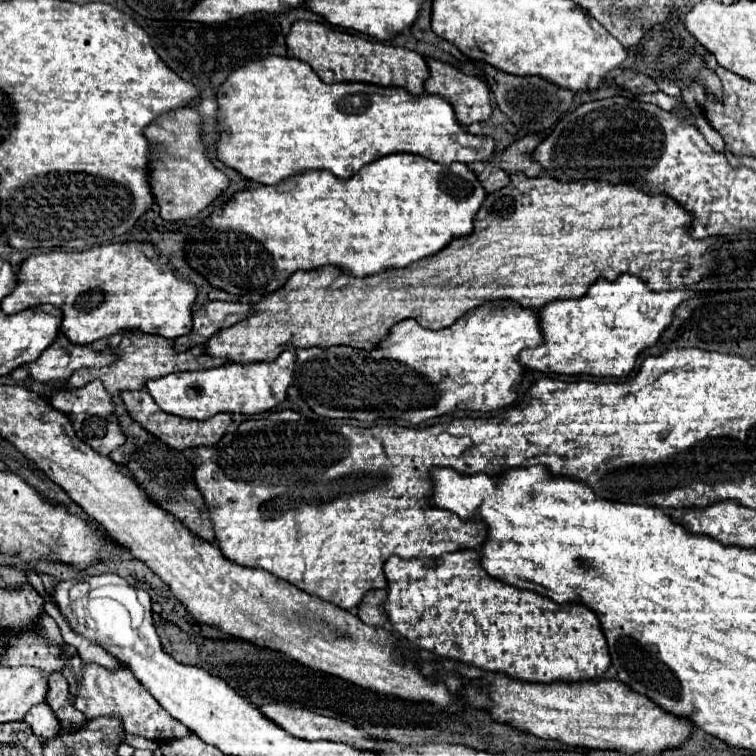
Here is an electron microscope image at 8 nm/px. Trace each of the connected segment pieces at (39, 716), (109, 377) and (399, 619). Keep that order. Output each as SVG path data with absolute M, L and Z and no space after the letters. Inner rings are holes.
M49 704L33 706L33 710L29 710L29 714L25 716L25 722L31 726L33 734L39 738L53 738L61 728Z
M125 332L123 334L115 334L113 338L109 338L113 350L119 354L119 360L105 366L105 368L81 368L77 370L69 380L67 386L69 388L79 388L89 384L91 380L99 378L105 386L105 390L109 394L115 392L123 392L123 390L141 390L145 386L147 380L153 378L161 378L173 372L185 372L185 370L203 370L203 368L215 368L215 366L223 366L227 362L227 358L213 358L205 352L205 344L195 346L187 352L175 352L173 348L173 340L161 338L161 336L153 336L153 334L143 334L143 332Z
M461 550L439 558L409 558L391 556L385 562L389 582L387 614L393 628L411 644L429 650L441 658L461 664L471 664L487 672L503 672L525 682L577 682L601 678L611 666L605 634L595 612L583 604L555 604L549 598L513 588L491 578L481 566L481 550Z

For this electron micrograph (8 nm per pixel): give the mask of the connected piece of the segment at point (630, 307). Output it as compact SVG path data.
M621 274L615 282L597 280L579 300L555 300L539 310L543 344L519 354L519 364L547 374L589 374L599 378L625 378L635 366L637 354L653 346L671 324L675 308L694 296L714 292L691 290L649 290L631 274Z

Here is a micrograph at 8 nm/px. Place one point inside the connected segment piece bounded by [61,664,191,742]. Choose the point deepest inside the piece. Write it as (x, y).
(99, 692)

